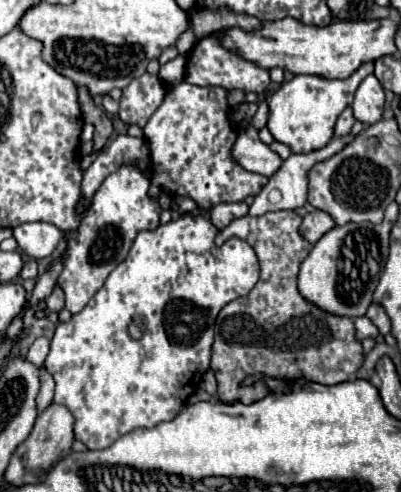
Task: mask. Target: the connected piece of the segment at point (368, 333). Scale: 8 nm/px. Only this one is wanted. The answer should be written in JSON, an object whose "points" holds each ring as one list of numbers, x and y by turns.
{"points":[[366,316,356,318,356,320,354,320,354,326,356,326,356,338,358,338,358,340,376,338,376,336,378,336,378,328,376,328]]}

